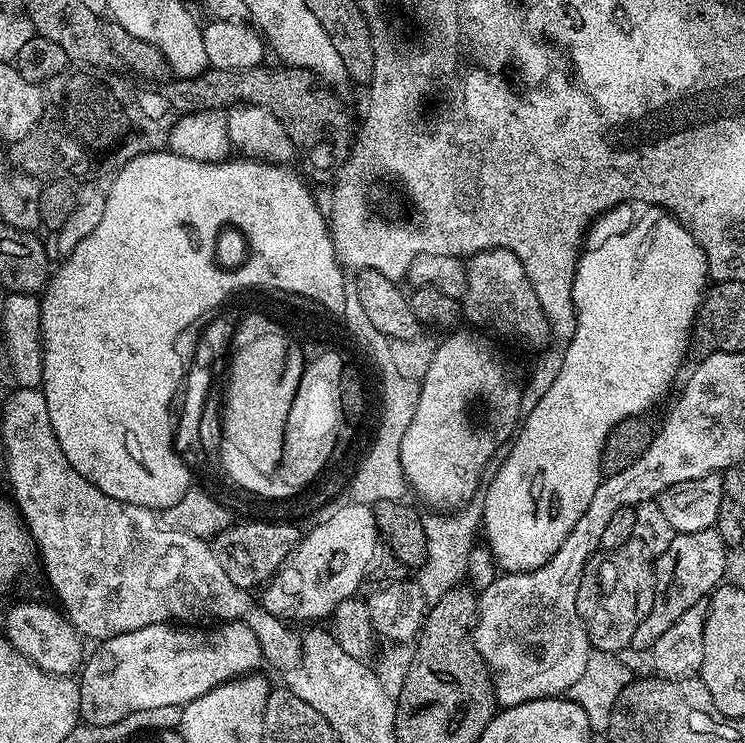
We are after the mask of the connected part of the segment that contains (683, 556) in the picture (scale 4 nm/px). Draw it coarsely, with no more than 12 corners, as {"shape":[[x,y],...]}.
{"shape":[[715,528],[677,534],[655,557],[654,606],[633,649],[652,644],[720,587]]}

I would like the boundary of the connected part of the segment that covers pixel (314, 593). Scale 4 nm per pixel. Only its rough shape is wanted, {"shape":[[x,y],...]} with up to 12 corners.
{"shape":[[345,502],[303,533],[263,611],[324,622],[376,556],[376,519]]}

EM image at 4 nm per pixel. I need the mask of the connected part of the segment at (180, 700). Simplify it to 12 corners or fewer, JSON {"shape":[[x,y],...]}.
{"shape":[[244,622],[142,626],[97,643],[83,723],[183,705],[255,673]]}

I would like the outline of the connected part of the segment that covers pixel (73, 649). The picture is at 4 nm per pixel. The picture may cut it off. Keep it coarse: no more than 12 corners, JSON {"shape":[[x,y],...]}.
{"shape":[[14,605],[2,632],[51,676],[72,676],[85,641],[63,611]]}

